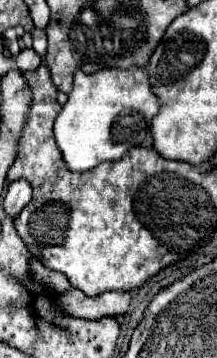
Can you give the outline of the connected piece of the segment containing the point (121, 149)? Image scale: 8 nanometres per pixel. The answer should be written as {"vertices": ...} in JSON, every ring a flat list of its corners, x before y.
{"vertices":[[106,68,94,74,76,70,74,88,54,122,54,138,64,166,72,172,86,172,100,162,120,160,134,146,136,136,150,136,150,120,156,112,158,98,152,94,148,74,142,68]]}

